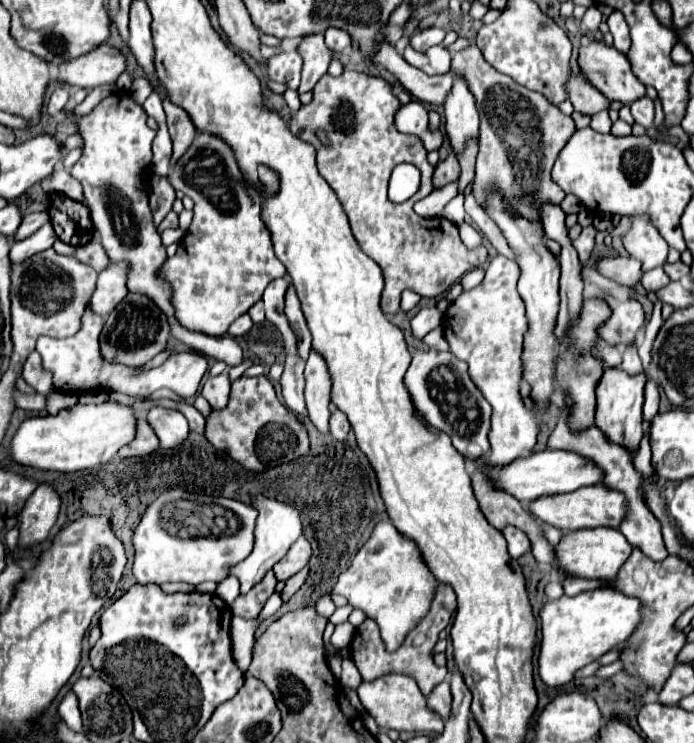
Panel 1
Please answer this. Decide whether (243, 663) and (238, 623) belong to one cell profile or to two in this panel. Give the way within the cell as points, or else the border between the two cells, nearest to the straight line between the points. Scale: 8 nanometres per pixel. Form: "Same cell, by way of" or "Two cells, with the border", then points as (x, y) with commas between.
Same cell, by way of (242, 643)

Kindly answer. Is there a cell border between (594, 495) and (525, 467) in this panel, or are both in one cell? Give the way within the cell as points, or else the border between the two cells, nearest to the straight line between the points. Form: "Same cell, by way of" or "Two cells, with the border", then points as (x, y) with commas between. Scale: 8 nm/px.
Two cells, with the border (528, 507), (531, 502), (543, 496), (551, 497), (557, 494), (567, 494), (567, 492), (572, 492), (585, 486), (596, 486), (603, 483)

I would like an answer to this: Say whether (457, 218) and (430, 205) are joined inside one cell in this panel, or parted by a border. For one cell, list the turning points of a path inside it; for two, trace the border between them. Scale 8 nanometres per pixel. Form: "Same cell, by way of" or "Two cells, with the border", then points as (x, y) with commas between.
Two cells, with the border (442, 217), (443, 208), (445, 208), (445, 206), (453, 198), (455, 198), (455, 196), (458, 196), (460, 193)

